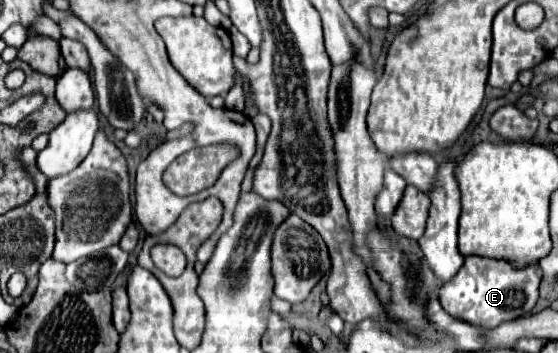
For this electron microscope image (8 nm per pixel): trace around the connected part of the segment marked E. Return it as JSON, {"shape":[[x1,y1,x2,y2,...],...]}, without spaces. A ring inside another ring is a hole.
{"shape":[[465,256,465,264,449,284,439,288,439,302,451,316,469,320,471,324,485,324,495,328,503,322,529,316,539,300,539,266,531,264,515,268,507,260,493,260,485,256]]}

